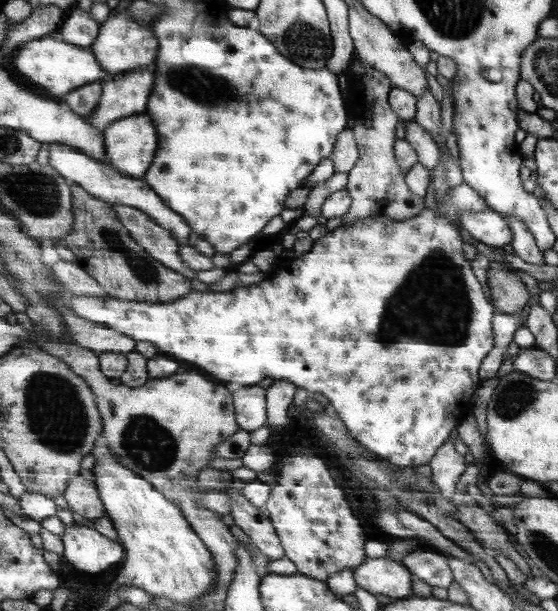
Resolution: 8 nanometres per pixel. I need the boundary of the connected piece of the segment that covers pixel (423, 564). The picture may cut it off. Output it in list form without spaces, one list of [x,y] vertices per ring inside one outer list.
[[[414,549],[402,556],[401,563],[410,575],[415,575],[431,587],[447,589],[454,580],[446,556],[431,549]]]

